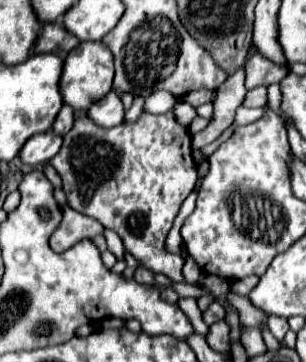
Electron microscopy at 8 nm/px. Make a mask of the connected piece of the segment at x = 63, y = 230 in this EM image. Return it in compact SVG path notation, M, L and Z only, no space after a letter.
M64 205L62 207L62 221L50 237L50 247L60 253L60 251L70 249L78 241L94 239L96 235L104 235L104 227L98 221Z

